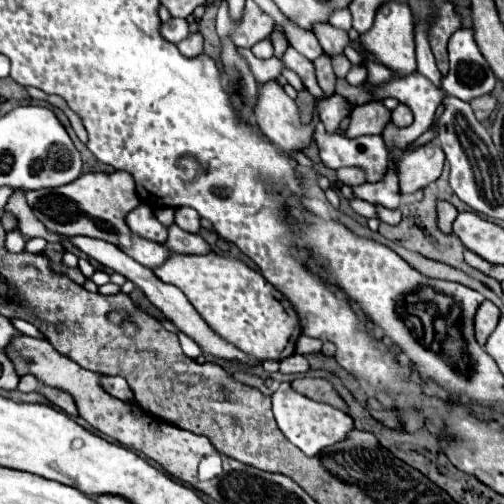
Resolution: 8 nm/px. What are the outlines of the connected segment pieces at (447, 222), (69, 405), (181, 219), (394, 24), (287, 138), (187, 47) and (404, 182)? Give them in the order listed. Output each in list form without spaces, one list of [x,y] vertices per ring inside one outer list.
[[[439,200],[437,204],[437,214],[439,214],[439,228],[443,232],[451,232],[451,224],[453,220],[457,218],[457,208],[451,204],[451,202],[445,202],[445,200]]]
[[[44,387],[41,392],[47,394],[47,396],[53,400],[53,404],[59,406],[61,410],[65,410],[67,414],[71,414],[71,416],[77,414],[77,408],[75,408],[75,404],[73,404],[73,398],[66,392],[51,387]]]
[[[175,208],[175,224],[191,234],[199,232],[199,214],[193,208]]]
[[[385,2],[379,6],[375,14],[373,28],[361,36],[363,46],[371,52],[371,58],[375,62],[385,64],[387,68],[395,70],[399,76],[411,74],[417,70],[415,66],[415,42],[413,42],[413,16],[411,8],[407,8],[405,2]]]
[[[269,80],[257,86],[257,96],[255,96],[255,118],[257,124],[261,128],[261,132],[273,142],[277,144],[279,150],[291,154],[293,150],[301,150],[311,142],[313,136],[313,124],[305,126],[299,120],[299,110],[295,106],[295,102],[285,94],[283,86],[277,80]]]
[[[193,32],[189,38],[181,40],[181,42],[177,44],[177,48],[179,48],[185,56],[189,56],[189,58],[201,54],[201,52],[203,52],[203,34],[201,34],[201,32]]]
[[[429,142],[415,150],[406,149],[405,153],[397,149],[395,170],[399,178],[399,190],[401,194],[413,194],[419,188],[425,188],[427,184],[435,182],[443,170],[443,150]]]

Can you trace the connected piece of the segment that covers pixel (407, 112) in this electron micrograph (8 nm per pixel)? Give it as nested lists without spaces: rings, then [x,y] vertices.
[[[399,104],[391,112],[391,121],[398,127],[407,127],[413,122],[413,114],[408,106],[405,104]]]

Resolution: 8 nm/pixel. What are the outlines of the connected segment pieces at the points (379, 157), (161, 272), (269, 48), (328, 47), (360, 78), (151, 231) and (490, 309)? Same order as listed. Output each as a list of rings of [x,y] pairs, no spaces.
[[[323,122],[315,126],[315,140],[321,152],[321,160],[327,168],[359,166],[367,172],[367,182],[383,180],[387,172],[387,146],[383,136],[359,136],[347,138],[341,134],[327,134]]]
[[[175,254],[153,272],[163,282],[175,284],[189,298],[189,302],[195,306],[207,326],[225,342],[237,346],[241,352],[257,358],[259,362],[281,362],[295,352],[295,342],[301,336],[301,326],[295,310],[277,288],[265,282],[265,278],[257,270],[251,270],[241,260],[217,254]]]
[[[261,40],[259,44],[255,44],[253,48],[251,48],[251,52],[257,56],[257,58],[271,58],[273,56],[273,42],[269,42],[269,40]]]
[[[317,22],[313,30],[315,30],[313,34],[317,36],[319,44],[323,46],[323,50],[325,50],[329,56],[333,56],[333,54],[341,54],[343,48],[351,44],[349,34],[347,34],[345,30],[333,28],[333,26],[327,24],[327,22]]]
[[[363,64],[353,65],[348,74],[345,77],[345,80],[353,86],[358,86],[362,84],[367,78],[367,69]]]
[[[141,204],[135,210],[131,210],[125,216],[125,222],[131,228],[131,232],[141,236],[141,238],[147,238],[147,240],[153,240],[153,242],[167,240],[167,226],[163,226],[155,218],[155,214],[151,212],[151,208],[147,204]]]
[[[483,300],[475,312],[475,338],[483,346],[487,336],[495,330],[495,324],[499,320],[499,308],[491,300]]]

